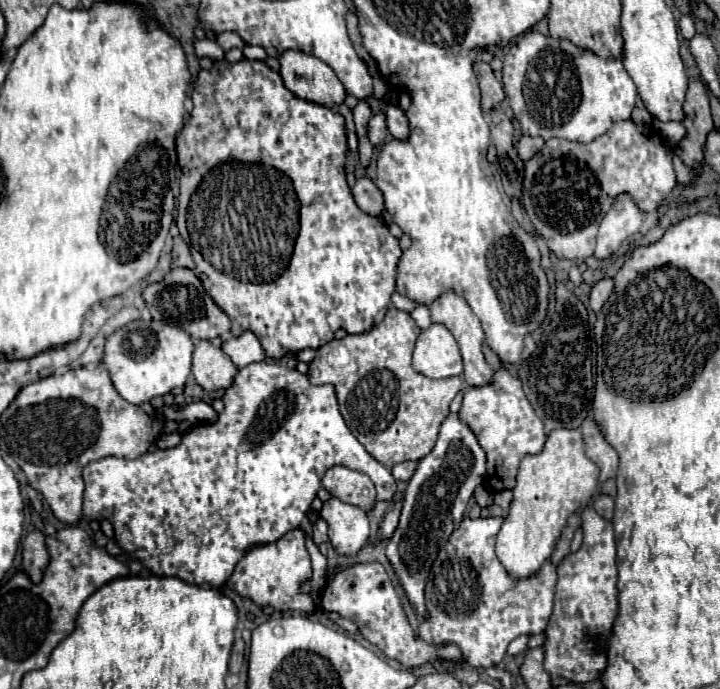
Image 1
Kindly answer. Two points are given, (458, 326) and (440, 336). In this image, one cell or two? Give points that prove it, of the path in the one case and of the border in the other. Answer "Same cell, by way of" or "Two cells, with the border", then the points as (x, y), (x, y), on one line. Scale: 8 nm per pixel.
Two cells, with the border (432, 323), (443, 324), (455, 337), (463, 361), (462, 377)

